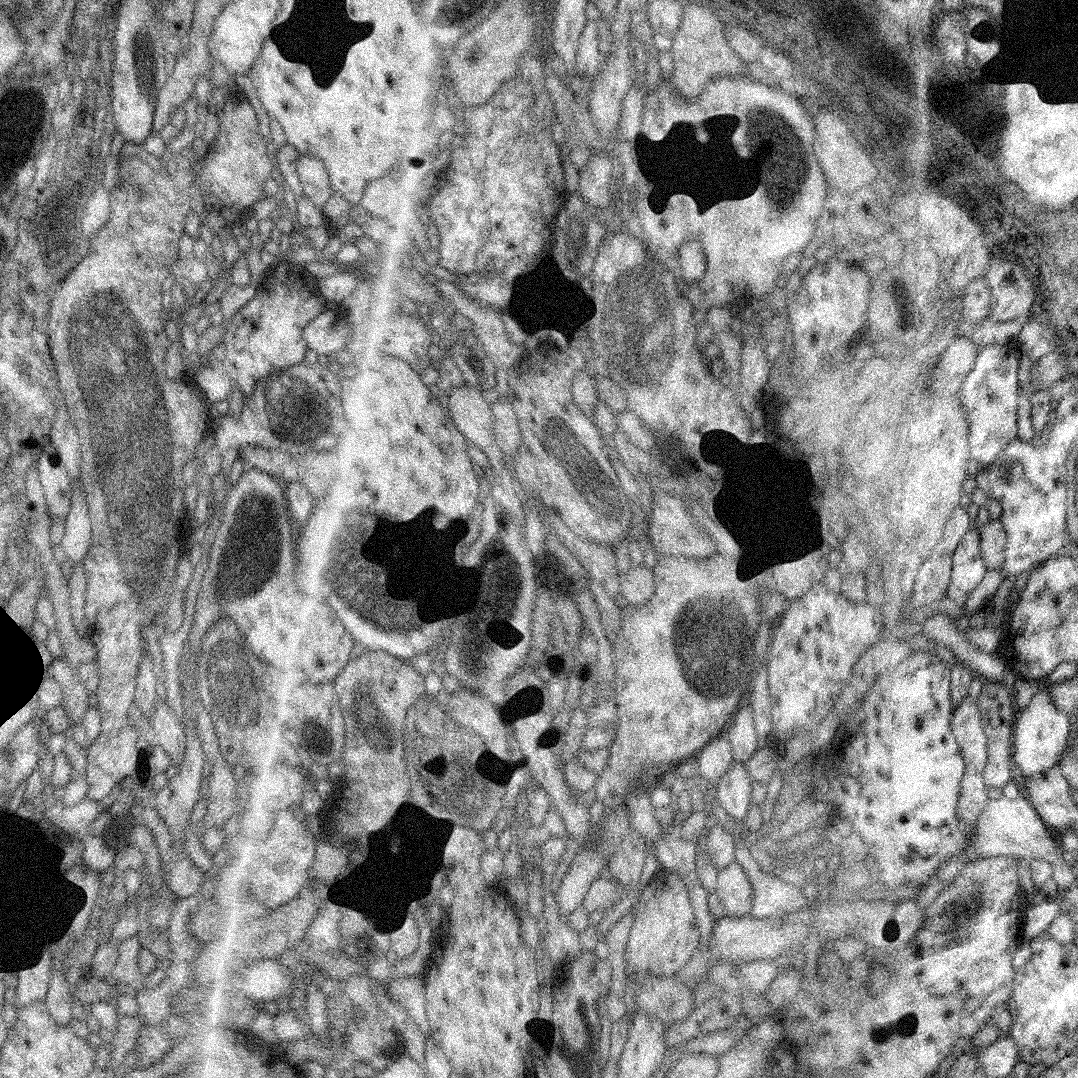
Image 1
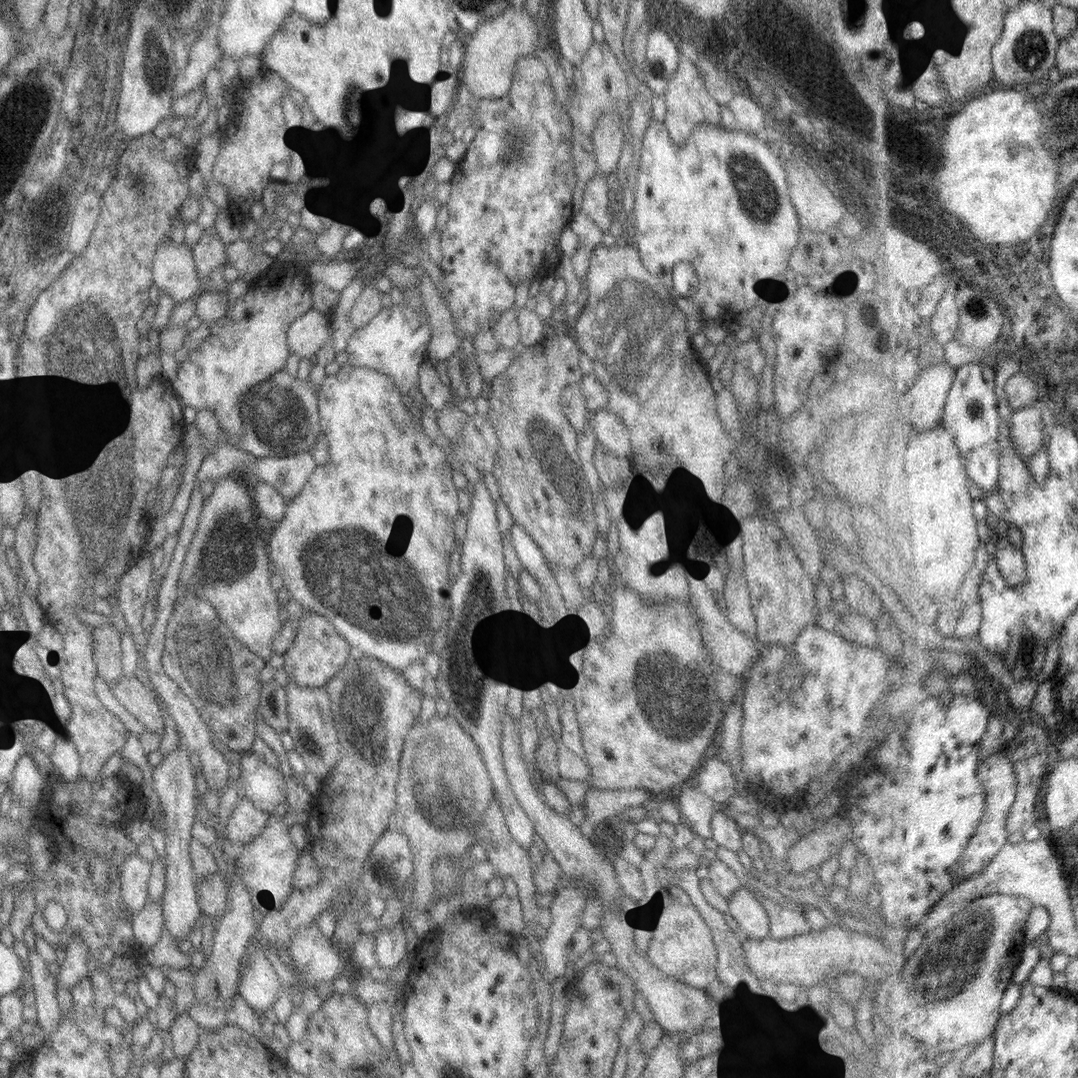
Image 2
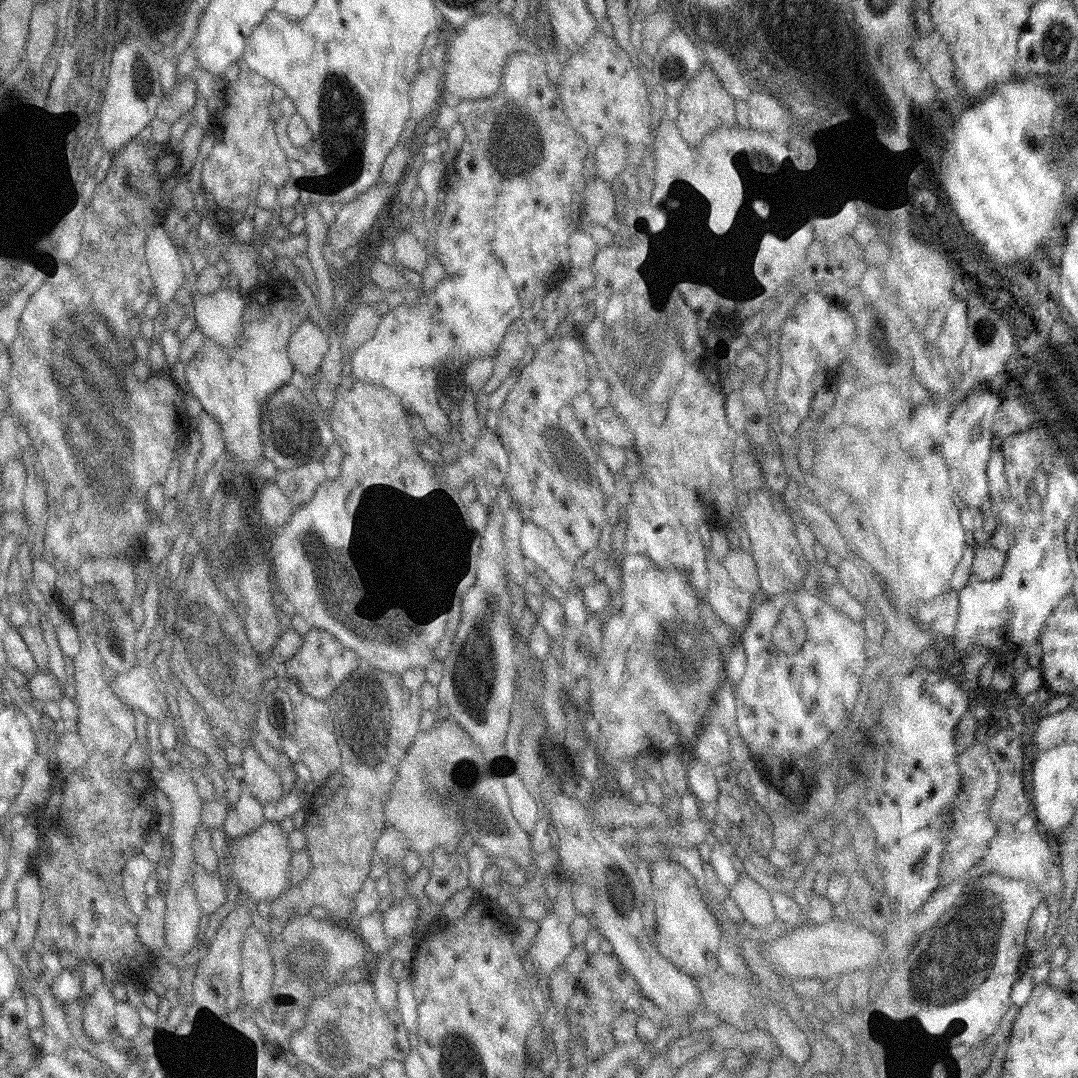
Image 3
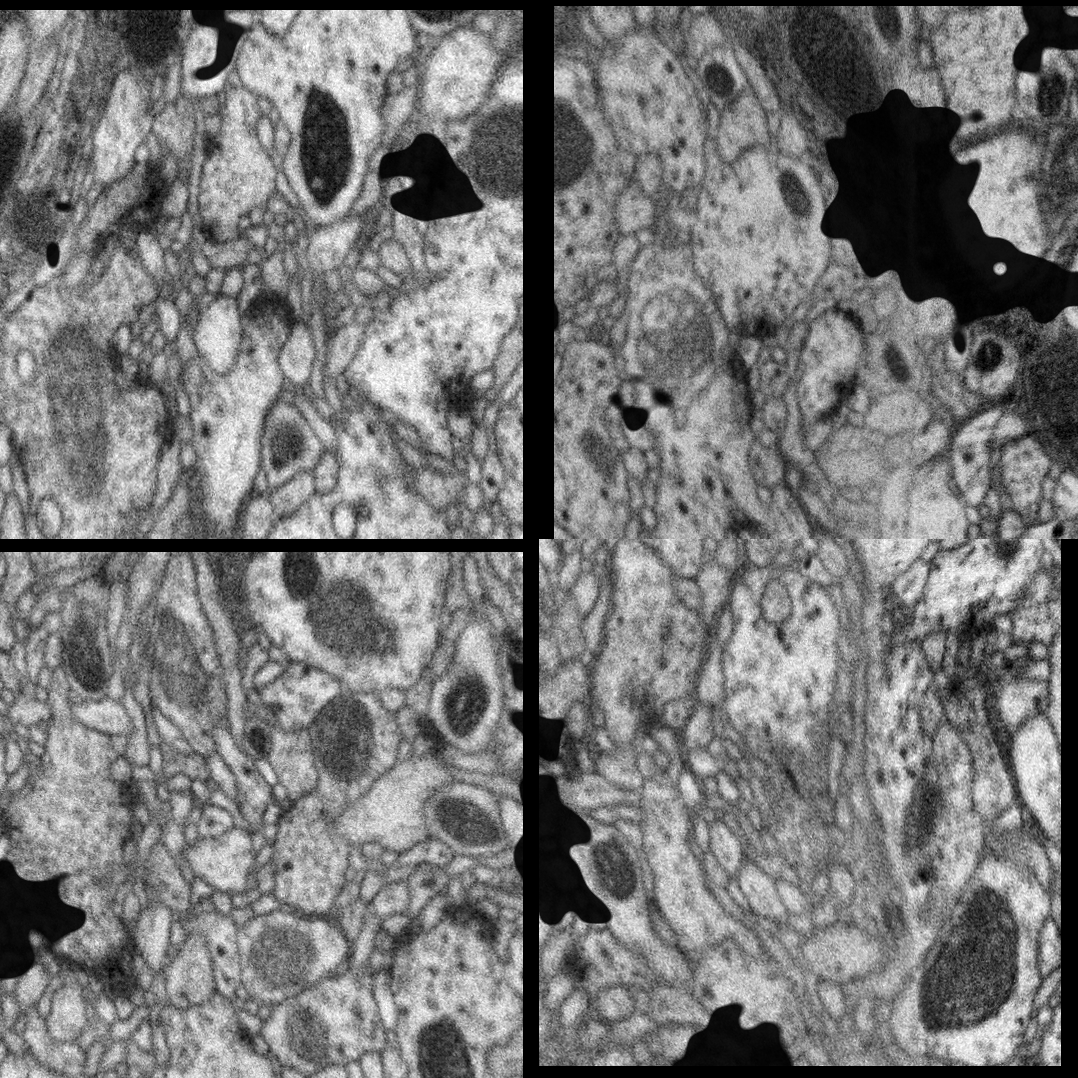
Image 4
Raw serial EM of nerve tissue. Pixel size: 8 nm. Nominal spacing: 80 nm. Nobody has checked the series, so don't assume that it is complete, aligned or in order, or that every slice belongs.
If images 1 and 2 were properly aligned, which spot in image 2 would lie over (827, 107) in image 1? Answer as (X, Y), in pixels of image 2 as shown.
(797, 149)

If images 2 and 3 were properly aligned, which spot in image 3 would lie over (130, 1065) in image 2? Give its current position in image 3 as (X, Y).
(131, 1068)

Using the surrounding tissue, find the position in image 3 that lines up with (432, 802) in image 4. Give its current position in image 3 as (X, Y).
(450, 792)

